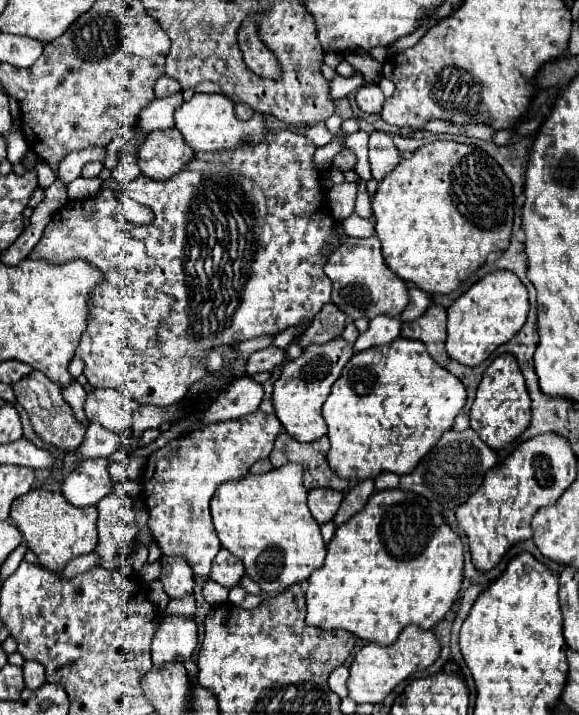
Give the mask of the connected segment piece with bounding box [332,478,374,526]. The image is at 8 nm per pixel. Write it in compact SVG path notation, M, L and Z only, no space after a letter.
M360 480L346 496L344 496L344 500L342 500L342 504L340 504L340 510L336 512L336 516L334 516L334 524L336 526L340 526L340 524L344 524L348 518L352 518L364 504L366 504L366 500L370 498L370 494L374 492L374 480Z

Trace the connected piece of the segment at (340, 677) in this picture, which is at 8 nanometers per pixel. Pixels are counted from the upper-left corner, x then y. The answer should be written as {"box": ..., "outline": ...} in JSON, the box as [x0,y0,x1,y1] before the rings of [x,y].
{"box":[328,666,348,698],"outline":[[[338,666],[330,672],[330,678],[328,678],[328,686],[334,694],[338,694],[340,698],[346,698],[348,696],[348,690],[346,690],[346,680],[348,680],[348,668],[346,666]]]}

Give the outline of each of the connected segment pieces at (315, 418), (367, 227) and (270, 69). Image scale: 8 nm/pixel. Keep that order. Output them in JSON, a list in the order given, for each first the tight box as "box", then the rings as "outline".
[{"box":[272,338,354,442],"outline":[[[336,338],[336,340],[332,340],[332,342],[328,342],[328,344],[322,344],[322,346],[320,346],[320,344],[308,346],[308,348],[302,352],[300,358],[290,360],[290,364],[284,366],[280,378],[274,382],[272,404],[274,404],[276,416],[278,416],[278,420],[282,422],[284,430],[286,430],[292,438],[296,438],[298,442],[312,442],[312,440],[318,440],[318,438],[322,438],[322,436],[326,434],[326,422],[324,422],[324,418],[322,418],[322,406],[324,406],[324,402],[326,402],[328,394],[330,394],[332,384],[338,380],[338,376],[340,376],[344,364],[352,358],[352,354],[354,354],[352,346],[346,344],[342,338]]]},{"box":[342,214,374,238],"outline":[[[352,214],[348,216],[344,222],[342,222],[344,230],[348,236],[356,236],[356,238],[368,238],[374,234],[374,222],[372,220],[364,220],[360,218],[358,214]]]},{"box":[238,14,282,80],"outline":[[[252,14],[252,18],[244,18],[244,26],[240,26],[238,34],[238,46],[244,54],[244,62],[248,64],[248,68],[264,78],[278,80],[282,78],[282,64],[276,62],[276,56],[264,46],[256,30],[256,22],[260,22],[262,16],[264,14]]]}]

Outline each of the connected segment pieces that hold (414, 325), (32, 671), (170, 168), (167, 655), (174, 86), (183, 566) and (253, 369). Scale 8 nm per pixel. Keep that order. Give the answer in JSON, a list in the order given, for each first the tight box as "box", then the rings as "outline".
[{"box":[400,306,448,366],"outline":[[[428,306],[428,310],[412,322],[402,324],[400,336],[422,340],[430,352],[430,356],[440,364],[446,366],[448,354],[444,354],[444,342],[446,342],[446,322],[448,316],[444,314],[444,306]]]},{"box":[22,660,46,690],"outline":[[[28,660],[22,666],[22,670],[24,670],[24,684],[26,684],[26,688],[36,690],[36,688],[40,688],[46,682],[46,672],[44,672],[44,666],[40,666],[40,662],[30,662]]]},{"box":[138,128,194,182],"outline":[[[176,128],[156,130],[148,134],[148,140],[138,152],[138,166],[144,176],[152,180],[166,182],[178,174],[188,160],[194,156],[194,150],[180,138]]]},{"box":[152,616,196,668],"outline":[[[164,616],[152,640],[152,664],[164,668],[172,662],[186,664],[196,648],[196,624],[184,616]]]},{"box":[154,76,182,98],"outline":[[[162,76],[154,86],[156,98],[166,98],[166,96],[172,96],[172,94],[178,94],[178,92],[182,92],[180,84],[174,78],[168,78],[168,76]]]},{"box":[160,556,194,598],"outline":[[[162,556],[162,576],[160,582],[164,584],[164,592],[174,598],[184,598],[188,594],[194,594],[194,572],[180,556]]]},{"box":[246,346,284,376],"outline":[[[268,346],[264,350],[250,354],[250,358],[246,362],[246,374],[254,376],[258,372],[268,372],[274,366],[278,366],[282,360],[284,360],[284,350],[276,348],[276,346]]]}]

